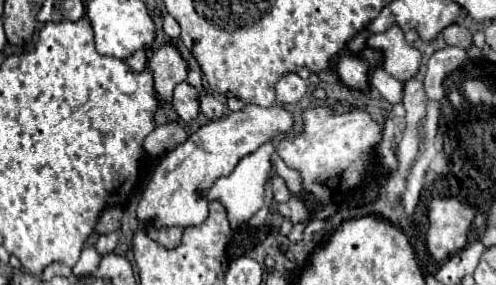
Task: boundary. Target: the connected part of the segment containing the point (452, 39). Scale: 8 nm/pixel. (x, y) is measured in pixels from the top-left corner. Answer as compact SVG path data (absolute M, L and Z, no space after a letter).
M451 24L443 30L443 38L447 44L451 46L457 46L457 48L463 48L463 50L469 50L471 44L473 44L473 38L471 38L471 32L461 26L461 24Z

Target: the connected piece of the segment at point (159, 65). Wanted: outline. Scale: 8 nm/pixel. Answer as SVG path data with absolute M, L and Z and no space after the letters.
M161 46L153 52L149 68L155 80L155 94L161 102L171 102L173 88L187 78L187 64L175 46Z

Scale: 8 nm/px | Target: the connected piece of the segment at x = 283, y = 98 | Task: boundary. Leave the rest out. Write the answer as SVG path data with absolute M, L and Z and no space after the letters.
M285 74L275 86L277 104L297 104L305 94L307 82L301 80L297 74Z

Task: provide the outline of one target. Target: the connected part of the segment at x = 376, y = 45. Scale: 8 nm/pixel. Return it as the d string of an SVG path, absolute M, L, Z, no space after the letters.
M393 26L383 34L371 34L367 46L381 54L381 68L399 82L407 82L420 68L421 52L405 42L401 28Z

